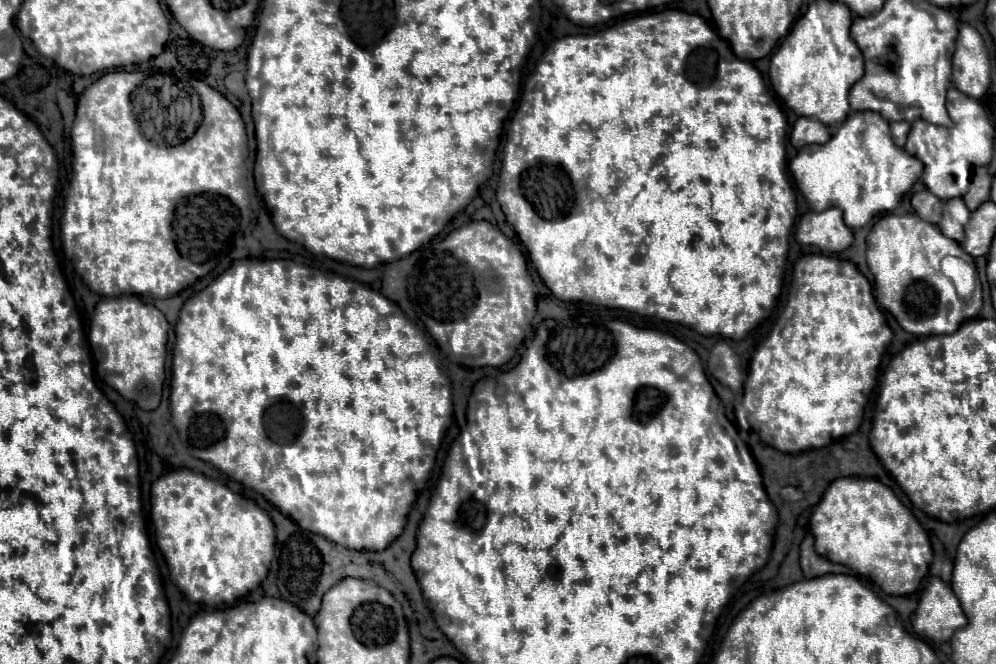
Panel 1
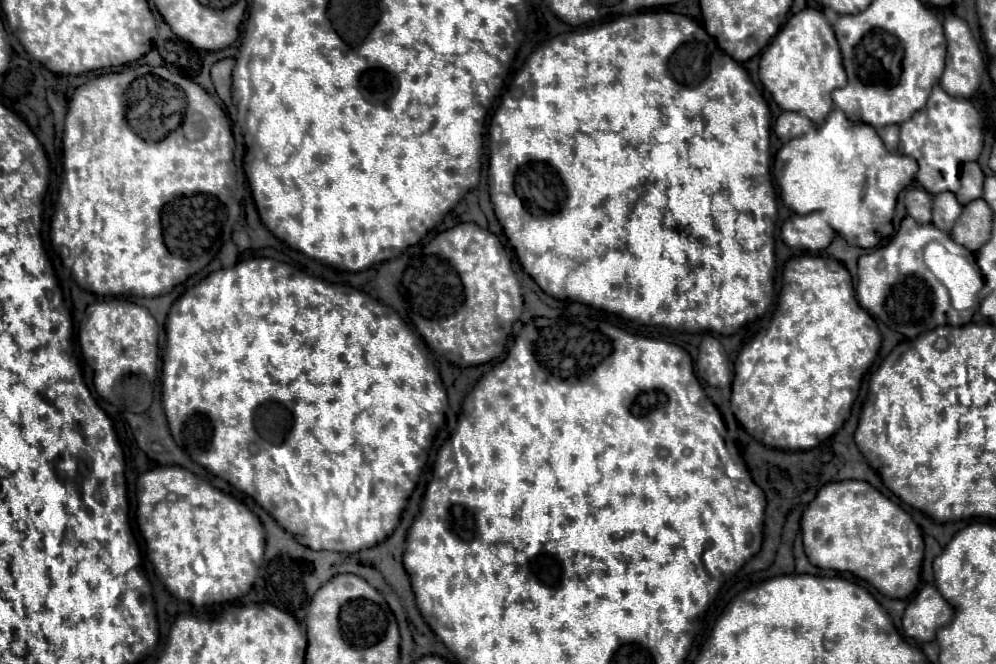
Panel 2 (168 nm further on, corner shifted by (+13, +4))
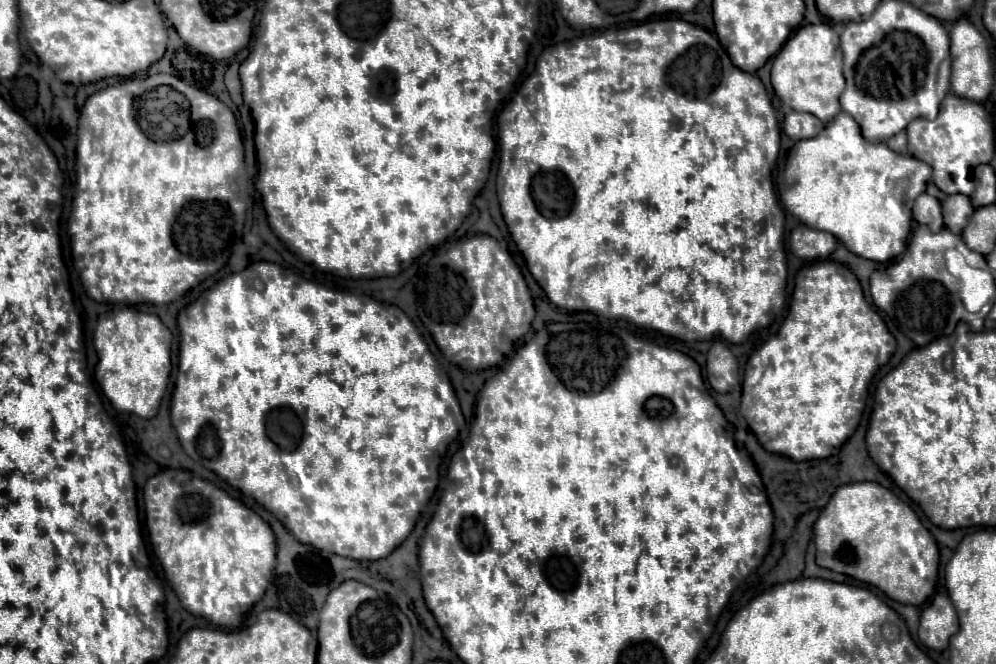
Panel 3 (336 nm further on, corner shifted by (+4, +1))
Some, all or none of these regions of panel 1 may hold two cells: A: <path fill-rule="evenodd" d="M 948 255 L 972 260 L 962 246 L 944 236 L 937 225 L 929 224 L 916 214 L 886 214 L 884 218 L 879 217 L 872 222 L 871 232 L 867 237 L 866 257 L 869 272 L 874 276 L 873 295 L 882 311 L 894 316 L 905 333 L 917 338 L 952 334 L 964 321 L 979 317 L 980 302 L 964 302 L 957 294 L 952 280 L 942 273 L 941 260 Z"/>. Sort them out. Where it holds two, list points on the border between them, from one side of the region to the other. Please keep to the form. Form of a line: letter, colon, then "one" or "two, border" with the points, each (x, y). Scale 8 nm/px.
A: one

